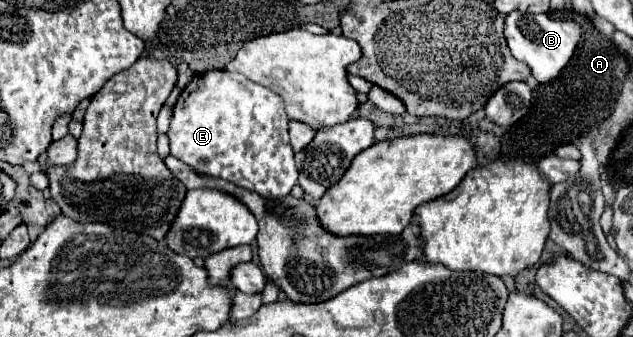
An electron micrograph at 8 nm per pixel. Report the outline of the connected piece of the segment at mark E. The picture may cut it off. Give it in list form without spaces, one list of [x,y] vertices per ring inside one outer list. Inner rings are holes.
[[[211,70],[195,74],[191,82],[183,88],[173,108],[167,138],[171,154],[193,166],[197,172],[229,180],[235,186],[253,190],[265,198],[283,198],[293,190],[299,176],[289,144],[287,124],[289,118],[285,114],[283,100],[273,90],[245,78],[243,74],[235,74],[229,70]]]

